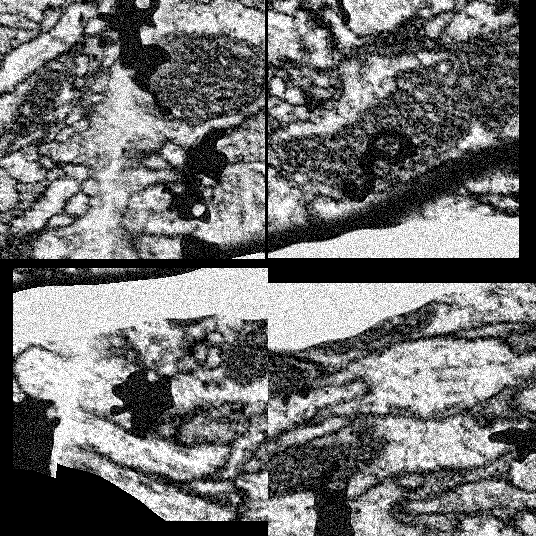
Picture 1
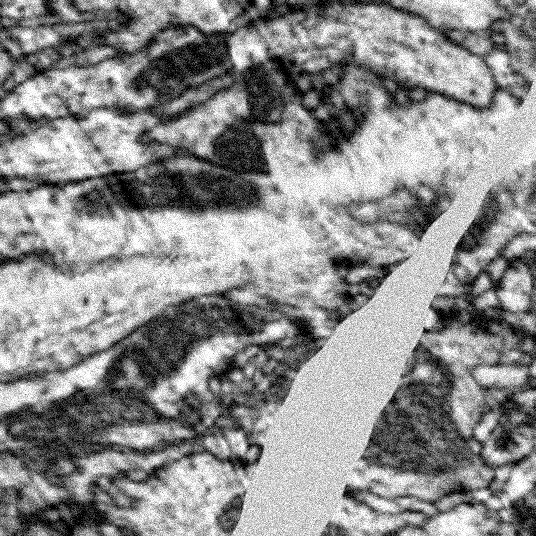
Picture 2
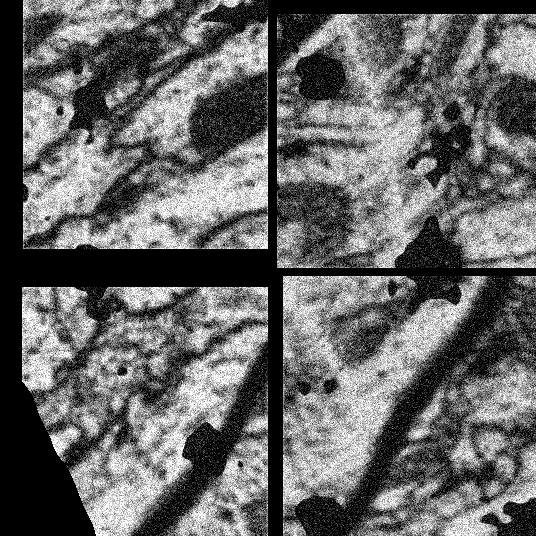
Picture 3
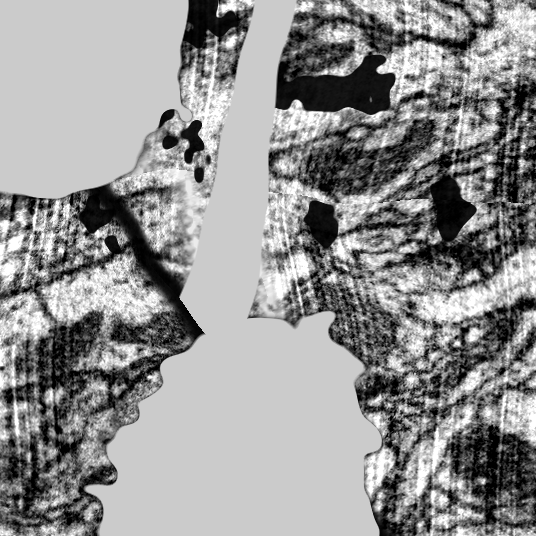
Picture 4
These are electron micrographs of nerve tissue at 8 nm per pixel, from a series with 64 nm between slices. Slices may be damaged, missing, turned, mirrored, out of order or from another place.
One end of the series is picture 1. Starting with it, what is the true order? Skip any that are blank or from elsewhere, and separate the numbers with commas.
1, 2, 4, 3

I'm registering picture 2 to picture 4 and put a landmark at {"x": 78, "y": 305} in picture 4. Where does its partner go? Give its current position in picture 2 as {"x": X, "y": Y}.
{"x": 85, "y": 392}

